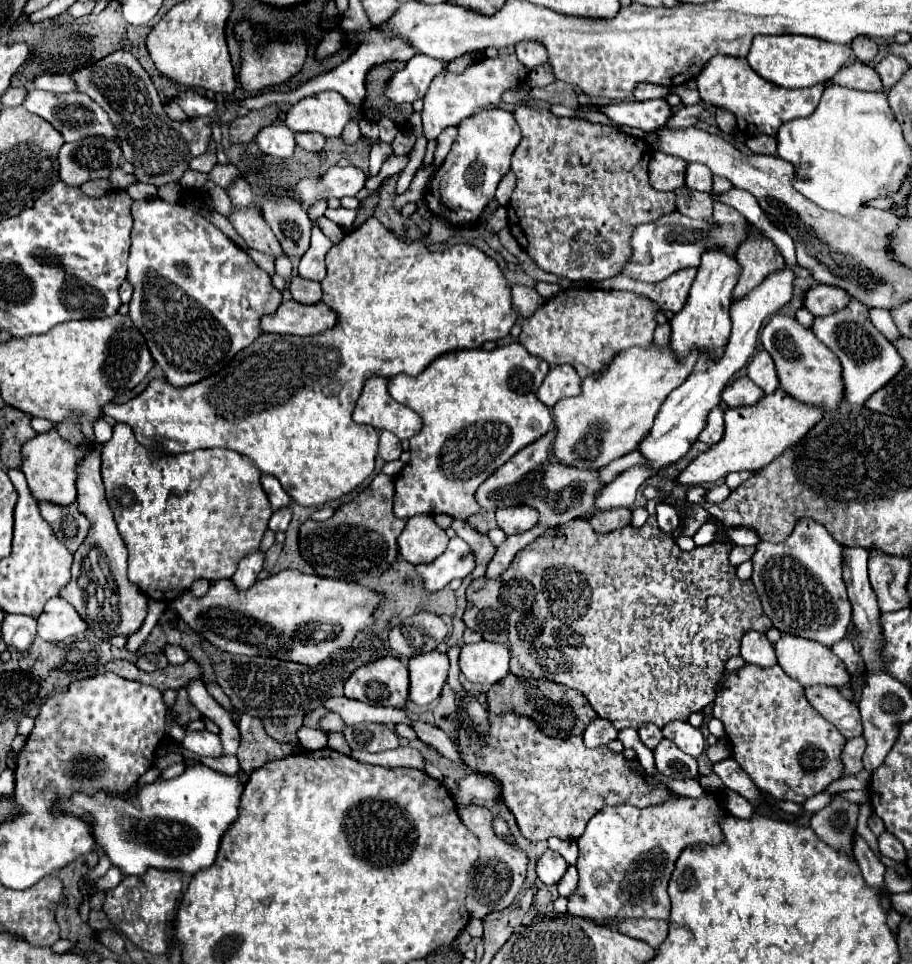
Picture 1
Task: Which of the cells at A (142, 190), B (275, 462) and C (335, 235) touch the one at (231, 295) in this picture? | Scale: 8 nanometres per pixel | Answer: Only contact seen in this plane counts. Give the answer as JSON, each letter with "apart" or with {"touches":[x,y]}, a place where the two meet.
{"A":{"touches":[145,198]},"B":{"touches":[216,373]},"C":"apart"}

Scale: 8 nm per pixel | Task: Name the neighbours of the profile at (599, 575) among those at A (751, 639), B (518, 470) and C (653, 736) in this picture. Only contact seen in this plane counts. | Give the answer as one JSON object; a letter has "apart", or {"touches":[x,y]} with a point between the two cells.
{"A":{"touches":[743,635]},"B":{"touches":[572,520]},"C":{"touches":[651,723]}}

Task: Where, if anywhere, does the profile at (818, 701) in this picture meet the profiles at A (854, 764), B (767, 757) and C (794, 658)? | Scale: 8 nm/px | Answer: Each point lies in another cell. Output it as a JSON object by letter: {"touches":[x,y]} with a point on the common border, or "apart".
{"A":{"touches":[855,736]},"B":{"touches":[822,715]},"C":{"touches":[823,685]}}

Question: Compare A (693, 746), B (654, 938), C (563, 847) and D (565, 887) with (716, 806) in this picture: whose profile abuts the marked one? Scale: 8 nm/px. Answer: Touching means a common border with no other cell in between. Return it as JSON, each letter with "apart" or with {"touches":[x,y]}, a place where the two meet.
{"A":"apart","B":{"touches":[636,918]},"C":{"touches":[578,852]},"D":{"touches":[577,880]}}

